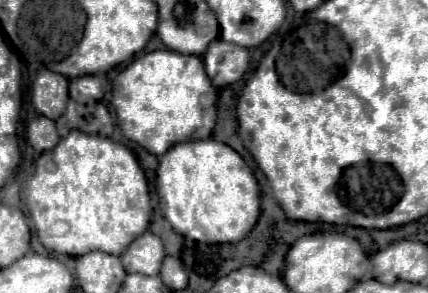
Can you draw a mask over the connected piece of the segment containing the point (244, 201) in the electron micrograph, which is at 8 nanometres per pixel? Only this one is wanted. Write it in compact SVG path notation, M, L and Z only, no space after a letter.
M212 138L174 144L160 158L156 190L164 218L178 234L197 243L240 242L260 214L260 192L252 170L236 150Z

